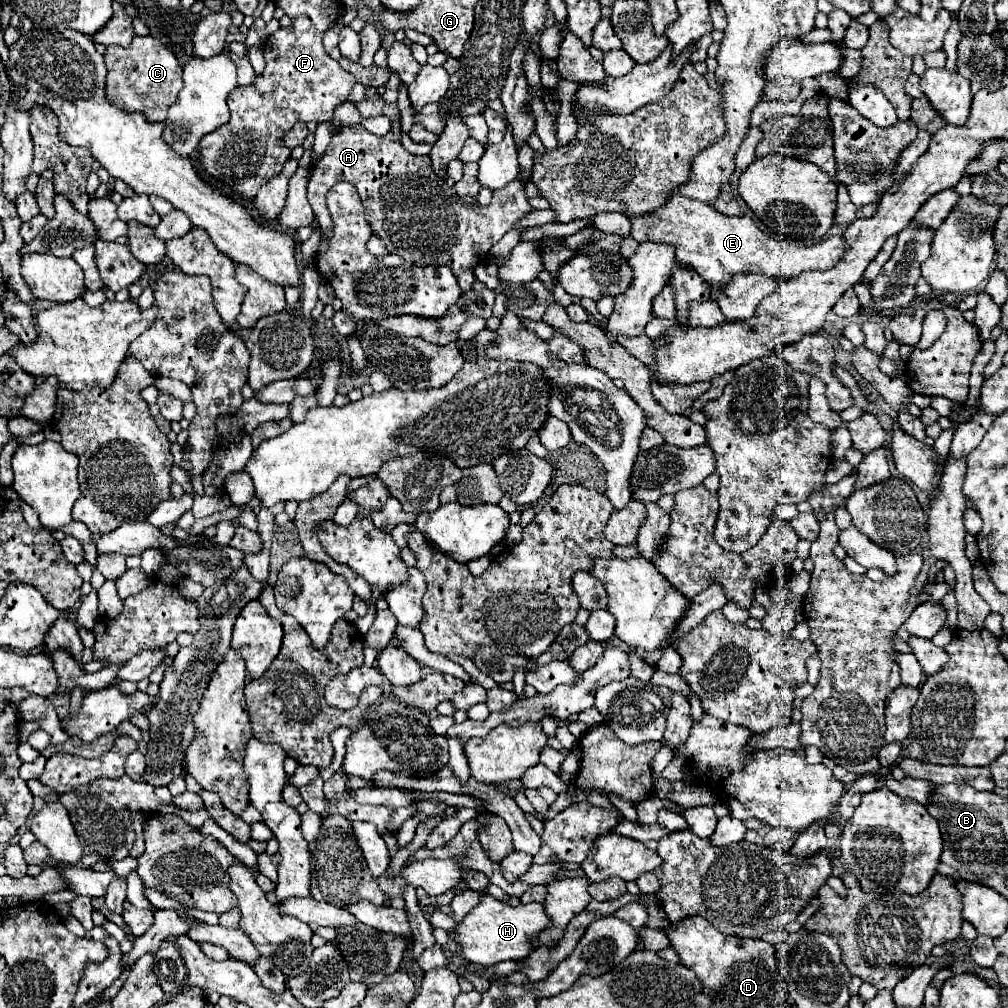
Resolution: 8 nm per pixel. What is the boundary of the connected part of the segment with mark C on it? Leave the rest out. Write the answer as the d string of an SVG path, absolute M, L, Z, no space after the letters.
M134 36L130 48L108 46L104 54L108 68L108 100L126 112L142 112L150 122L164 122L166 110L182 88L182 66L176 56L152 36Z

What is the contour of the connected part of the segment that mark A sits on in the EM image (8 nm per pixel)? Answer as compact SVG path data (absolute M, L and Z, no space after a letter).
M366 88L366 96L356 102L356 108L362 114L362 118L378 116L378 114L388 116L392 120L392 130L386 136L374 136L374 134L366 132L360 124L354 124L354 126L340 128L340 130L334 132L332 142L328 144L326 152L316 162L316 166L312 168L312 176L310 176L310 182L308 182L308 202L310 202L314 214L318 218L320 226L326 232L332 230L330 212L326 208L326 192L338 182L350 182L358 190L358 194L360 194L360 198L366 206L366 220L370 222L374 234L382 238L382 242L386 244L390 254L398 254L400 258L404 258L404 260L408 260L416 266L444 264L454 272L460 288L464 292L470 290L472 284L474 284L474 266L478 262L486 260L488 250L512 228L512 224L516 220L520 220L528 212L532 212L532 206L528 204L528 196L524 192L524 184L520 180L514 180L514 182L506 184L504 188L494 190L490 206L466 204L458 198L456 190L446 184L446 180L438 178L432 172L430 156L414 156L402 146L398 104L388 104L388 102L382 100L382 94L376 88Z

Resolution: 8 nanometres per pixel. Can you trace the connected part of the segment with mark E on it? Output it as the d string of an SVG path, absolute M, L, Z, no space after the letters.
M672 194L664 206L630 218L632 238L642 242L662 242L674 246L676 264L698 272L706 282L724 284L728 276L744 272L762 273L772 278L793 278L804 270L828 270L844 254L844 238L832 236L806 246L764 234L750 216L724 216L714 206L682 194Z

